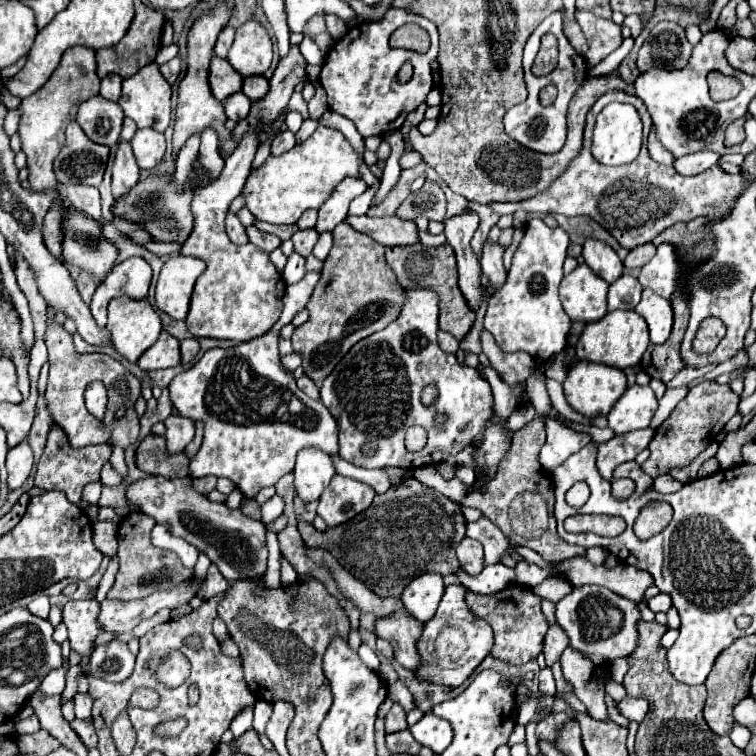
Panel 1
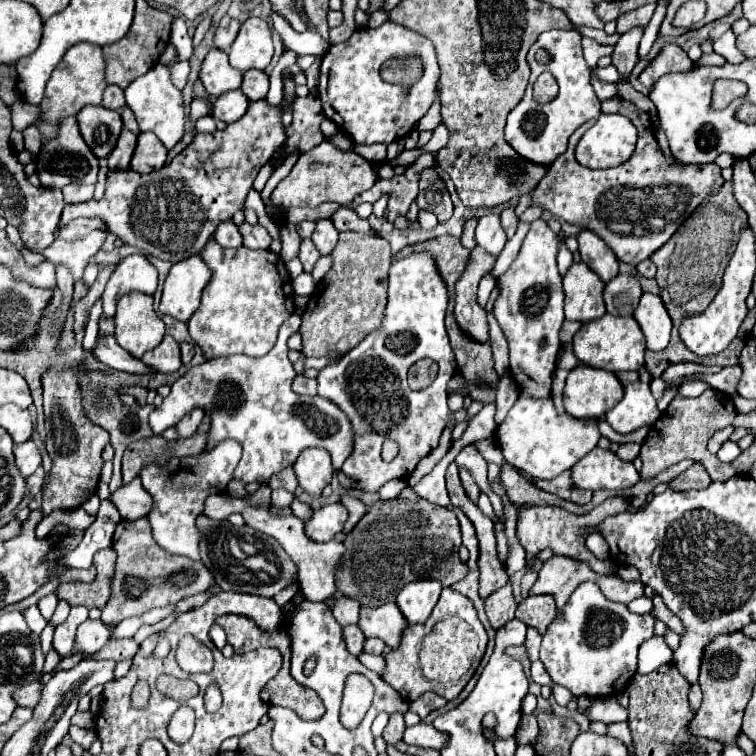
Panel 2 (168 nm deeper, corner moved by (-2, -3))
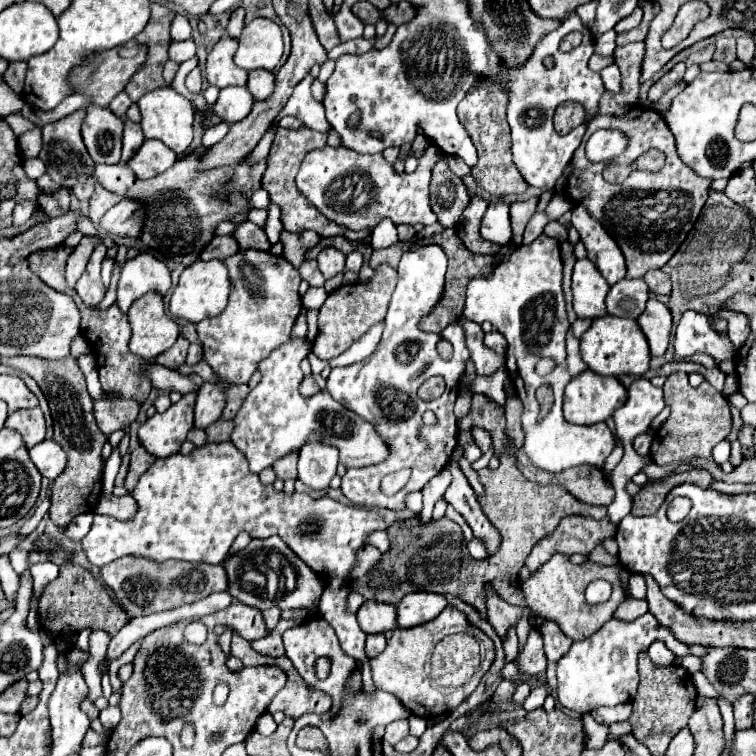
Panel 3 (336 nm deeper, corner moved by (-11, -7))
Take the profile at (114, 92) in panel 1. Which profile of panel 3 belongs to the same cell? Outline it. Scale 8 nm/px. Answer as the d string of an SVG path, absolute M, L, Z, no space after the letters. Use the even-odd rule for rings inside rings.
M120 92L120 94L110 102L108 108L110 108L116 116L124 118L124 116L126 116L126 110L130 108L130 104L132 104L132 100L128 98L128 94L126 94L126 92Z

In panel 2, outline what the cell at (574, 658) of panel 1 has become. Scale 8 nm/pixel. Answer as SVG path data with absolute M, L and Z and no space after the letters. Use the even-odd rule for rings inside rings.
M627 722L609 724L607 726L607 735L620 739L628 748L628 753L634 753L633 739Z

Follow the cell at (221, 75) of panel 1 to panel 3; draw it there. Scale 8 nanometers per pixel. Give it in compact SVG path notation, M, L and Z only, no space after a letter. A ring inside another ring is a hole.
M224 36L216 42L216 46L212 48L206 60L206 78L210 84L218 88L246 86L248 72L238 68L232 60L236 54L236 48L238 48L238 40L230 36Z

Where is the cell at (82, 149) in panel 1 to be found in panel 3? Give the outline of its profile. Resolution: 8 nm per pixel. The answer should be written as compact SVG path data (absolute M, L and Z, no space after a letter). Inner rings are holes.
M80 108L80 110L72 112L70 116L66 116L64 120L46 124L46 126L42 128L44 146L42 146L42 150L40 150L40 160L46 164L48 176L50 176L56 184L60 184L60 186L64 186L64 188L72 188L74 184L86 182L86 180L92 178L94 162L92 162L92 158L88 156L86 146L84 146L82 136L80 136L80 126L82 126L84 116L86 116L86 110Z

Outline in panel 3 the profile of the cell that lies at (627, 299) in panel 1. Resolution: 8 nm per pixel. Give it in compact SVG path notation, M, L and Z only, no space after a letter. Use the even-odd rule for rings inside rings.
M624 278L624 280L616 282L606 296L608 314L638 318L646 308L646 300L648 300L646 282Z

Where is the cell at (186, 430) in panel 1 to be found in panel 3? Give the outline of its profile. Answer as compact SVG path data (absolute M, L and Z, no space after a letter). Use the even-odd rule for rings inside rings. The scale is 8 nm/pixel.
M236 252L224 260L230 274L230 298L220 316L202 320L198 328L200 342L204 346L204 360L216 374L216 382L204 382L198 390L194 406L194 426L208 428L220 418L226 406L226 390L234 384L246 384L256 372L258 364L270 356L272 350L290 340L290 330L302 310L298 294L300 274L282 256L260 252L260 268L250 268L250 254Z

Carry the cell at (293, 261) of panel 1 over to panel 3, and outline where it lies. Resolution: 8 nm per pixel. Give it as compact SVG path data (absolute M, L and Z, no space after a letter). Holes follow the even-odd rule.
M308 288L308 292L306 292L304 298L302 298L302 304L304 304L306 310L310 310L310 308L320 310L322 304L324 304L324 300L326 300L326 296L328 296L328 294L326 294L324 288Z

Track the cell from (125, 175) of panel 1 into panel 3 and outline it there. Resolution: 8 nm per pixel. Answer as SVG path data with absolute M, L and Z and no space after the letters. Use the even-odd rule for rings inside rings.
M124 118L124 146L122 146L122 162L124 164L136 154L136 150L142 146L142 142L144 142L144 134L142 134L140 124Z

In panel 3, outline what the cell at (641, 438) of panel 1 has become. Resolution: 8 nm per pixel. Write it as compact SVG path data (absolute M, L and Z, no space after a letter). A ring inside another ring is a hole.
M644 432L644 434L636 436L636 440L634 440L634 450L636 450L638 454L646 456L646 454L650 454L650 442L652 442L652 434L650 434L650 432Z

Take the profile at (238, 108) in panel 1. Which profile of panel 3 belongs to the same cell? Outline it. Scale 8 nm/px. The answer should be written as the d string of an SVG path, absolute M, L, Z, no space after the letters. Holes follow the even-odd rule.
M228 86L220 90L220 96L214 104L216 114L228 122L234 124L238 120L244 120L248 116L248 112L252 110L252 94L248 92L248 88L244 86Z

